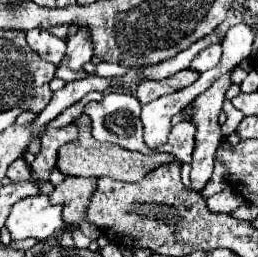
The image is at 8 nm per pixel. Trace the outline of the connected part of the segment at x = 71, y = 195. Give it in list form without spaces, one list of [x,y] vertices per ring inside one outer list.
[[[65,175],[65,179],[59,185],[53,185],[53,193],[49,195],[51,203],[63,203],[63,219],[67,219],[69,225],[79,225],[81,231],[89,239],[99,239],[101,231],[87,223],[85,211],[87,205],[95,193],[97,179],[95,177],[71,177]]]

